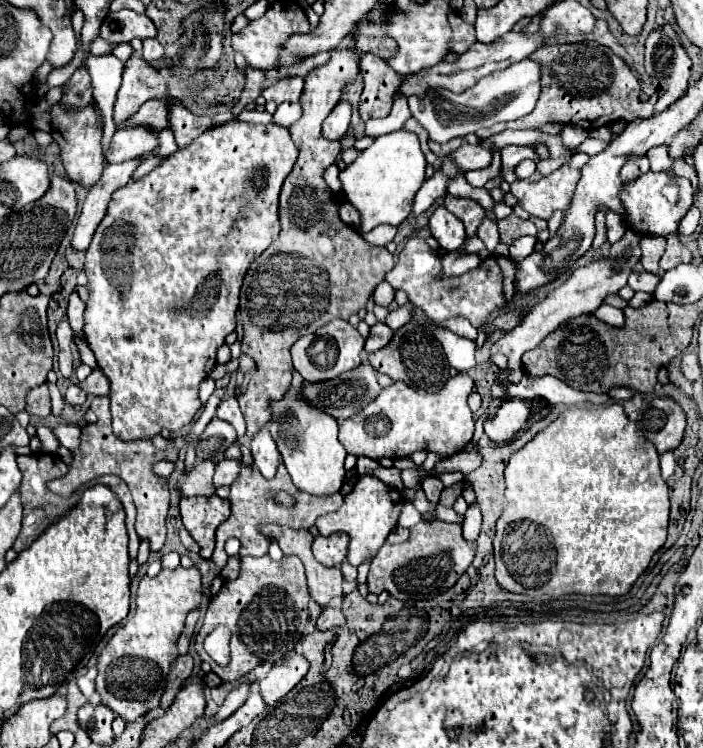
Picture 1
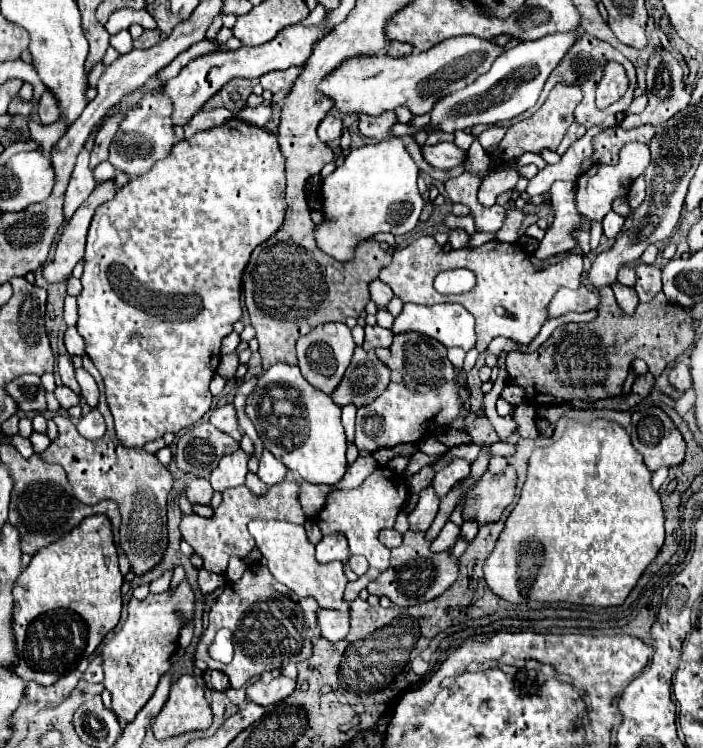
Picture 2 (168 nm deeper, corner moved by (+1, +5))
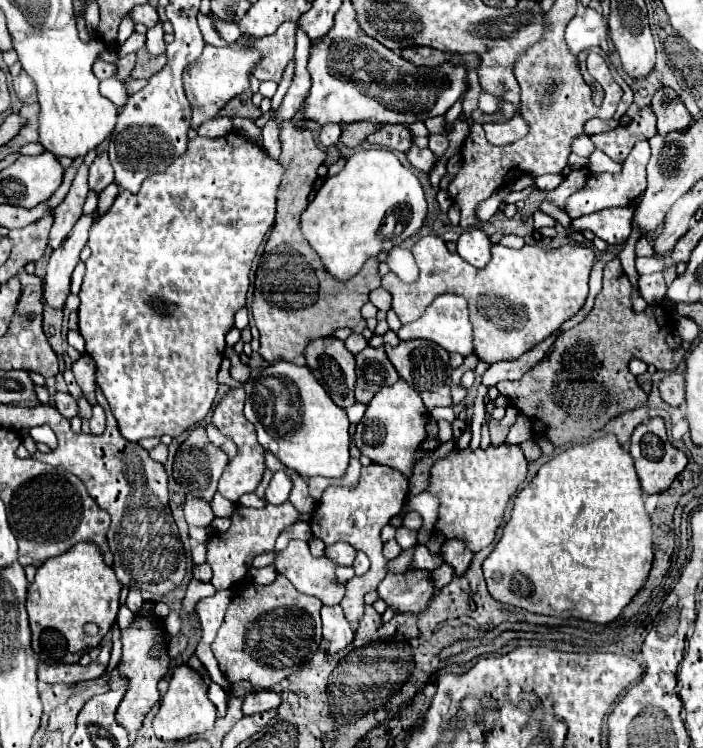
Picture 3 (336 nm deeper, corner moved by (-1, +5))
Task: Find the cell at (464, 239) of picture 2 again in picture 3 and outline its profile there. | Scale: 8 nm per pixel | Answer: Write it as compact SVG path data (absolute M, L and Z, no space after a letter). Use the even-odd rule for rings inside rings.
M472 228L460 234L458 238L458 254L470 262L472 266L486 266L486 262L490 260L490 240L488 236L480 230L480 228Z

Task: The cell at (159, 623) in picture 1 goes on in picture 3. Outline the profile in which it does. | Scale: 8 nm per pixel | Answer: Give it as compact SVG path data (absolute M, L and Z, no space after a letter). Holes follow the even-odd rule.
M136 614L136 618L132 620L132 624L124 630L120 630L120 640L122 640L122 656L120 662L116 664L118 672L122 672L122 676L128 680L126 682L126 694L116 710L116 722L122 724L128 732L136 732L146 716L146 712L160 700L160 690L158 690L158 682L168 674L170 670L170 658L168 658L168 644L166 644L166 630L162 620L152 614ZM154 648L160 648L158 656L152 656L150 652Z

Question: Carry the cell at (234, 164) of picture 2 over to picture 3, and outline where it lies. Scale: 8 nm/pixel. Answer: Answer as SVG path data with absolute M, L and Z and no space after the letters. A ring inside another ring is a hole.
M232 130L220 138L202 138L196 136L188 142L188 150L178 156L164 172L156 172L146 182L142 182L142 188L138 194L132 194L128 190L122 190L108 212L104 212L90 230L88 246L92 250L92 256L86 260L86 276L80 290L80 334L86 340L86 354L96 362L96 380L112 408L112 414L118 420L120 434L128 442L138 442L142 438L154 438L170 434L172 438L180 436L184 430L200 422L212 408L218 382L216 374L220 370L220 362L224 358L224 336L228 330L234 328L234 314L244 308L246 304L246 292L248 292L248 272L252 258L258 250L258 244L264 240L266 232L274 224L276 216L276 200L278 200L278 188L284 178L284 168L278 160L270 158L266 150L246 138L244 134Z

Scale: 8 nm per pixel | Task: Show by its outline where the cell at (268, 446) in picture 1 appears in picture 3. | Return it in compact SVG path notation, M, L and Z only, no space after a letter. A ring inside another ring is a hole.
M278 470L278 472L274 472L274 476L272 476L272 480L266 488L266 500L272 502L272 504L286 502L288 494L290 494L290 488L292 488L292 480L290 480L288 472Z

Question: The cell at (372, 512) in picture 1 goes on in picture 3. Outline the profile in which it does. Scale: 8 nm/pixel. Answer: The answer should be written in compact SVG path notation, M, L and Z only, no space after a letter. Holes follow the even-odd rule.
M370 464L370 466L362 468L362 476L360 476L358 486L354 486L354 488L342 488L342 486L326 488L326 492L322 494L318 508L310 520L310 528L312 528L314 536L324 540L326 544L348 542L356 550L362 550L372 562L370 570L364 576L354 576L352 580L346 582L346 596L340 602L340 606L344 610L344 616L352 624L360 622L360 618L364 614L364 594L376 590L376 586L388 574L388 560L382 556L380 530L382 530L382 526L386 526L390 522L392 516L396 516L402 510L406 496L408 496L408 478L404 478L402 472L398 472L390 466Z

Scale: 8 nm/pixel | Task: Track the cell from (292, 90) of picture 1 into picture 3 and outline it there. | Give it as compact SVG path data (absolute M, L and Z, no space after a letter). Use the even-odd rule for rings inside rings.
M284 22L276 34L266 36L266 38L248 38L248 42L254 42L266 58L262 60L262 66L254 70L254 76L264 82L264 80L274 80L280 82L286 64L294 58L294 34L296 34L296 24L294 22Z

